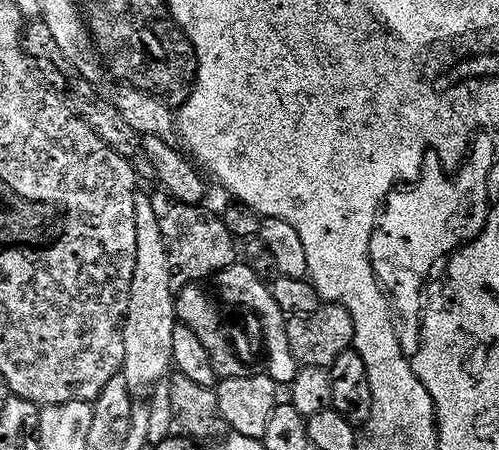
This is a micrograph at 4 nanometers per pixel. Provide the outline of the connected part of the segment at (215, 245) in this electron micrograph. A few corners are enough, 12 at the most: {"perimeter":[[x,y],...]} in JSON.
{"perimeter":[[150,198],[169,285],[216,276],[238,260],[228,227],[203,205]]}

